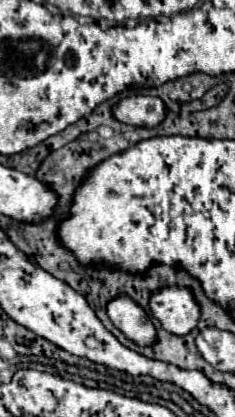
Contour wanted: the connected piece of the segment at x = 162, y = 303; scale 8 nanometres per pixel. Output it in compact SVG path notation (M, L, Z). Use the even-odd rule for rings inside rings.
M163 288L151 296L151 314L161 326L177 336L189 334L199 320L199 306L187 288Z

